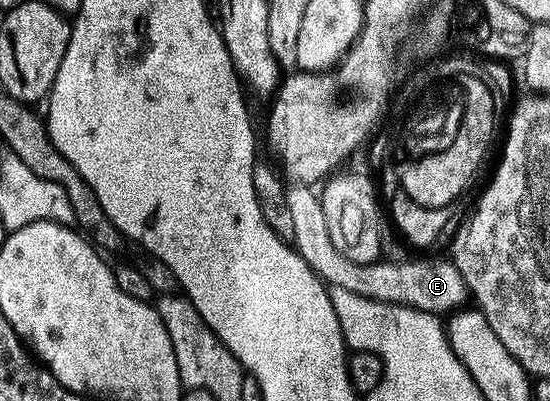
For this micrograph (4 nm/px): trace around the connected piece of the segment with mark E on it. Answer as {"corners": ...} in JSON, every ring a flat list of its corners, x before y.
{"corners":[[292,184,287,189,289,213,293,218,293,247,309,263,312,271,330,287,345,287,353,295,365,295,365,299,408,305,417,311,436,315,450,315,466,306,469,301,467,284,454,261,443,255,419,255,403,263,385,260,371,261,368,265,353,263,329,239,329,227,325,223,325,211,320,194,312,186]]}

